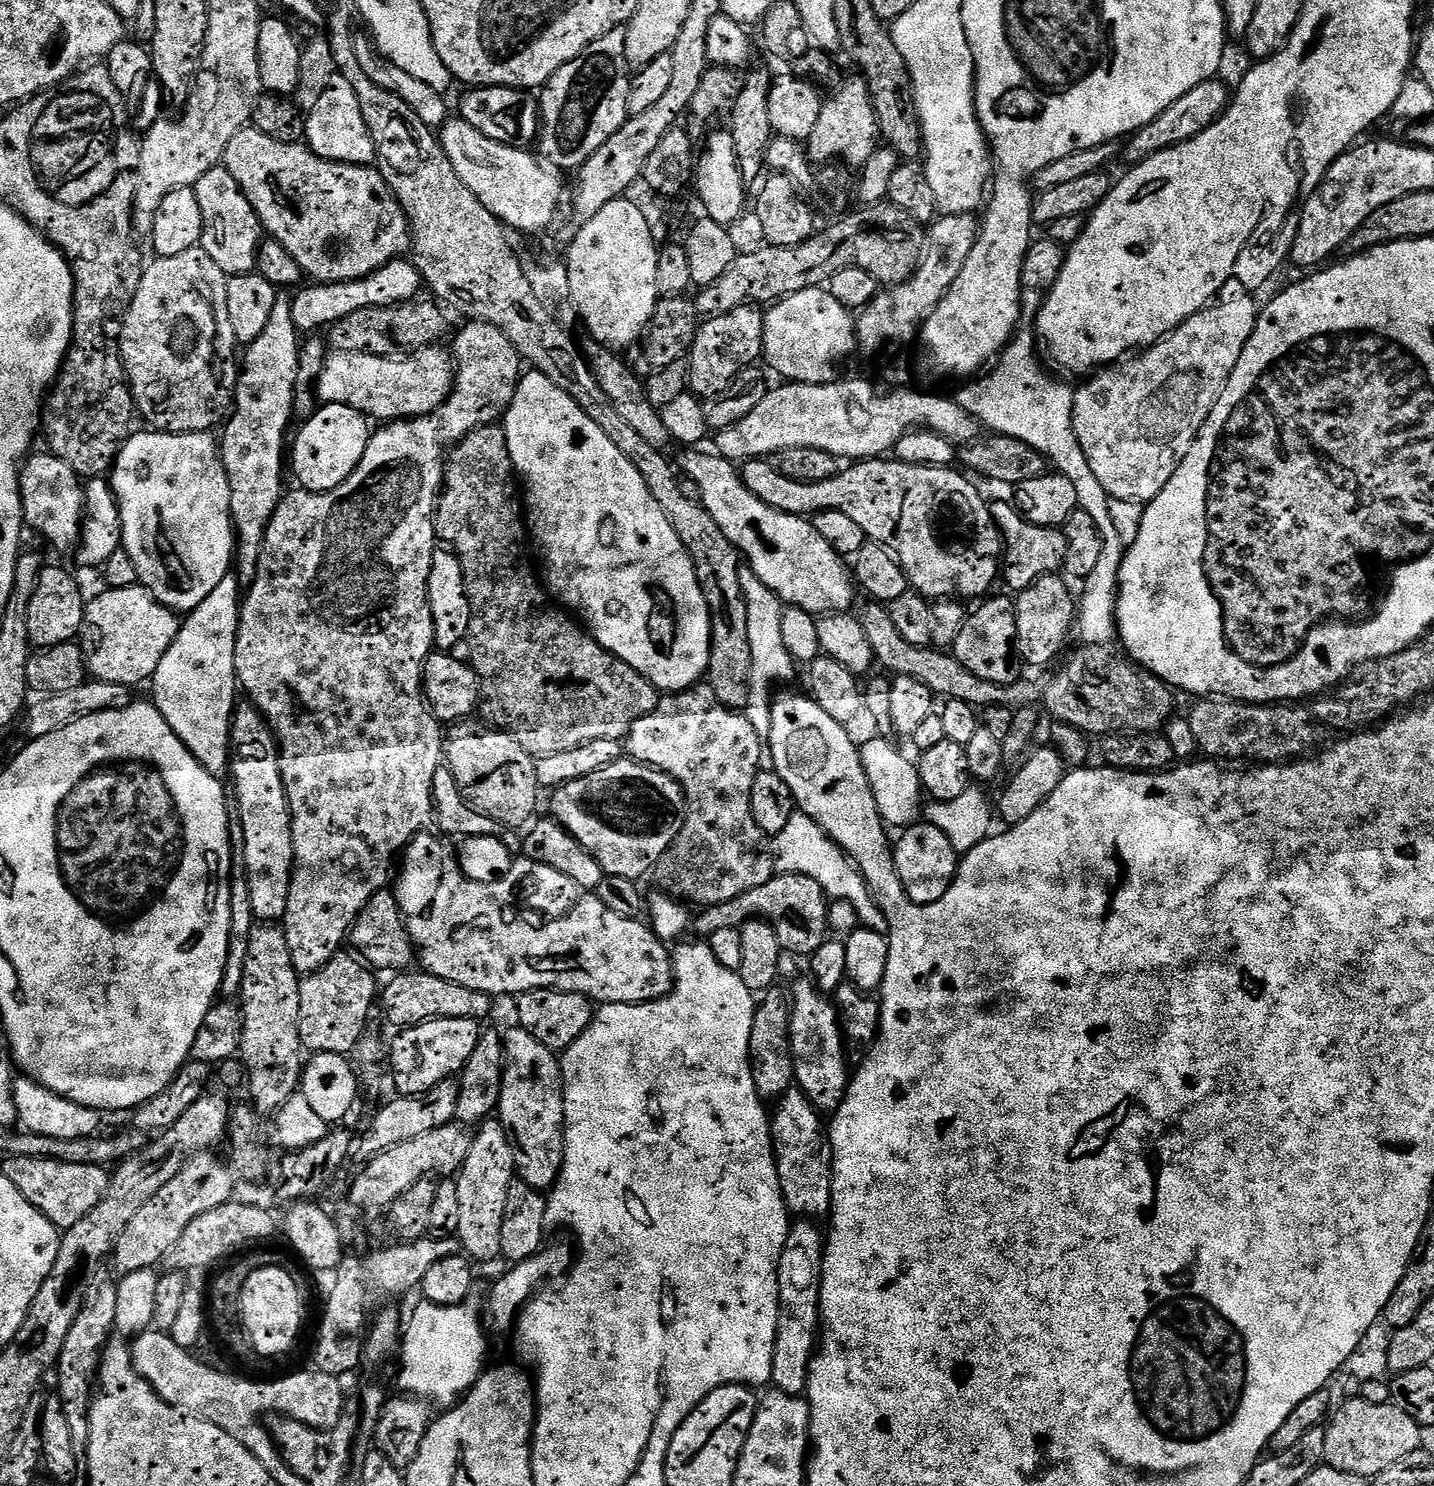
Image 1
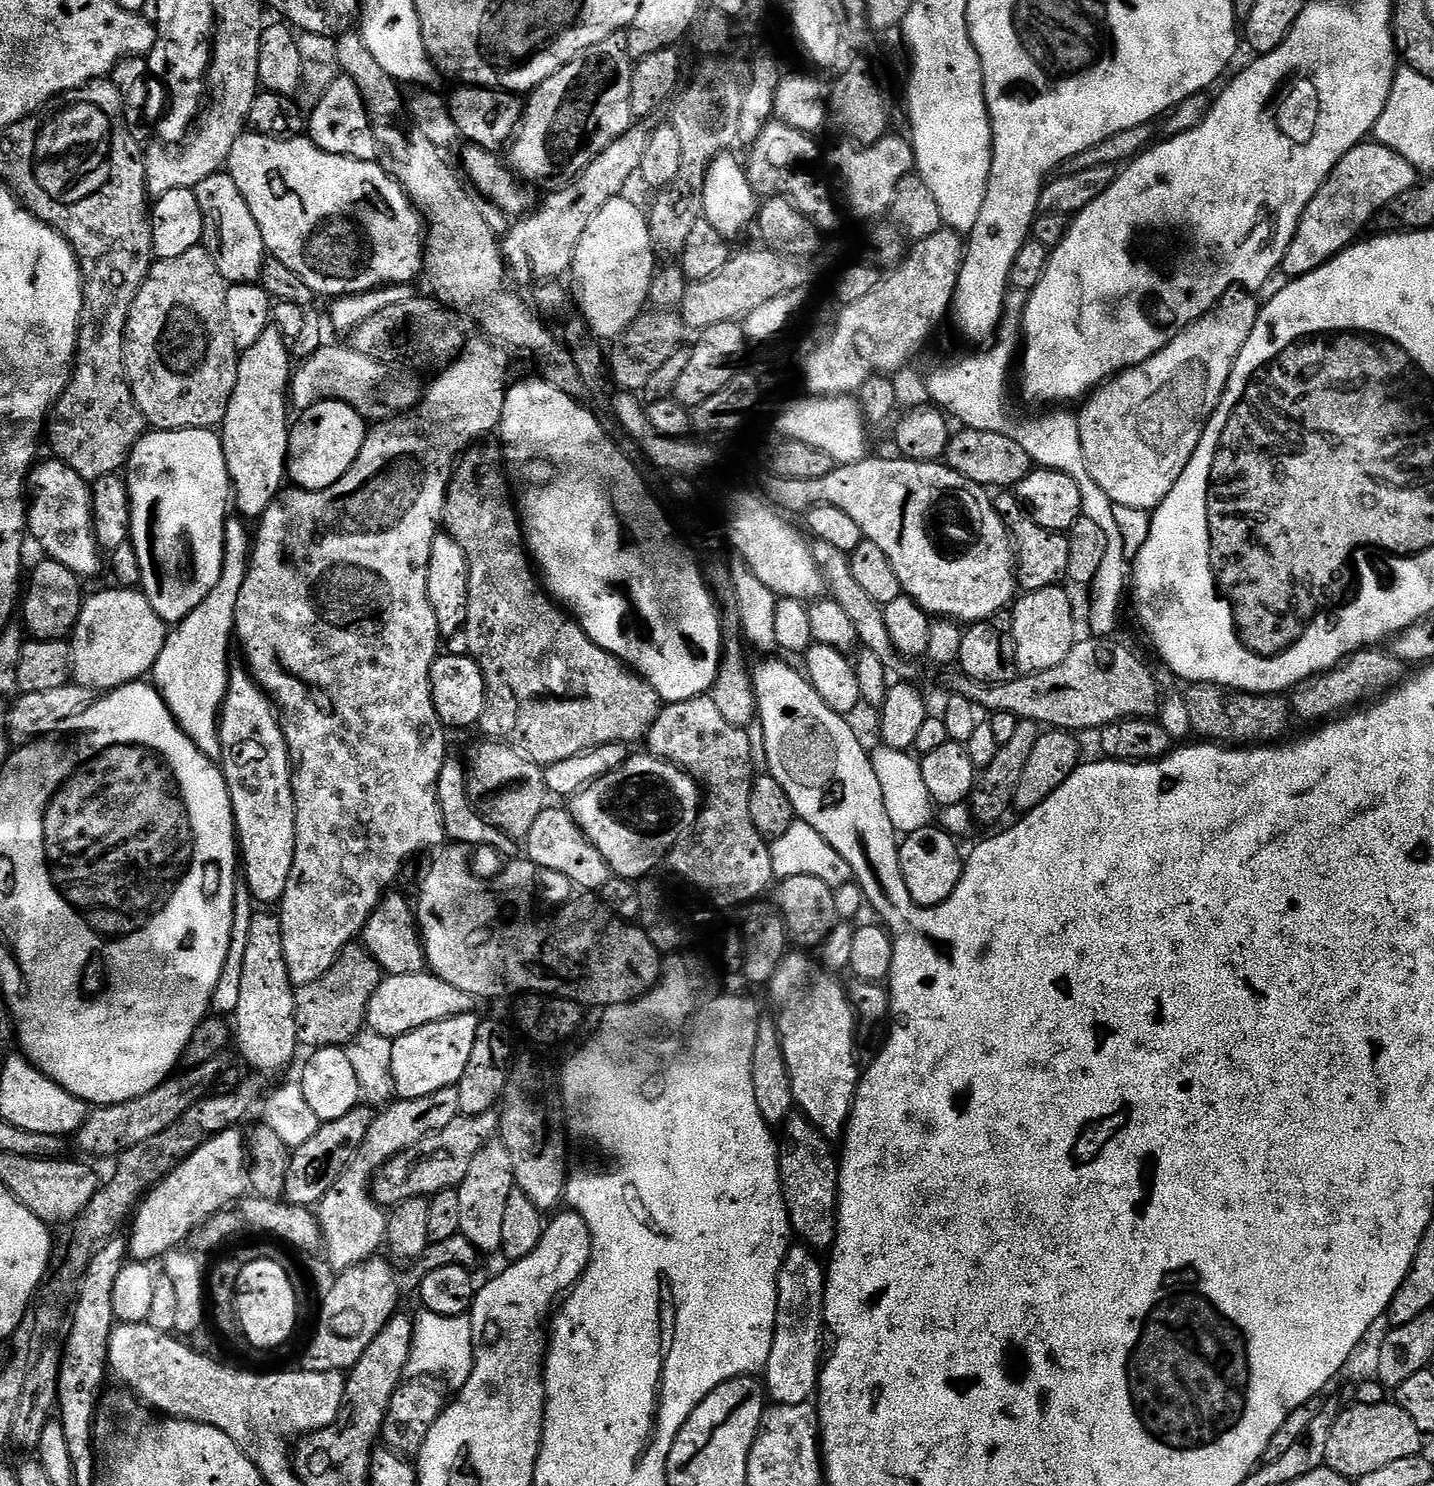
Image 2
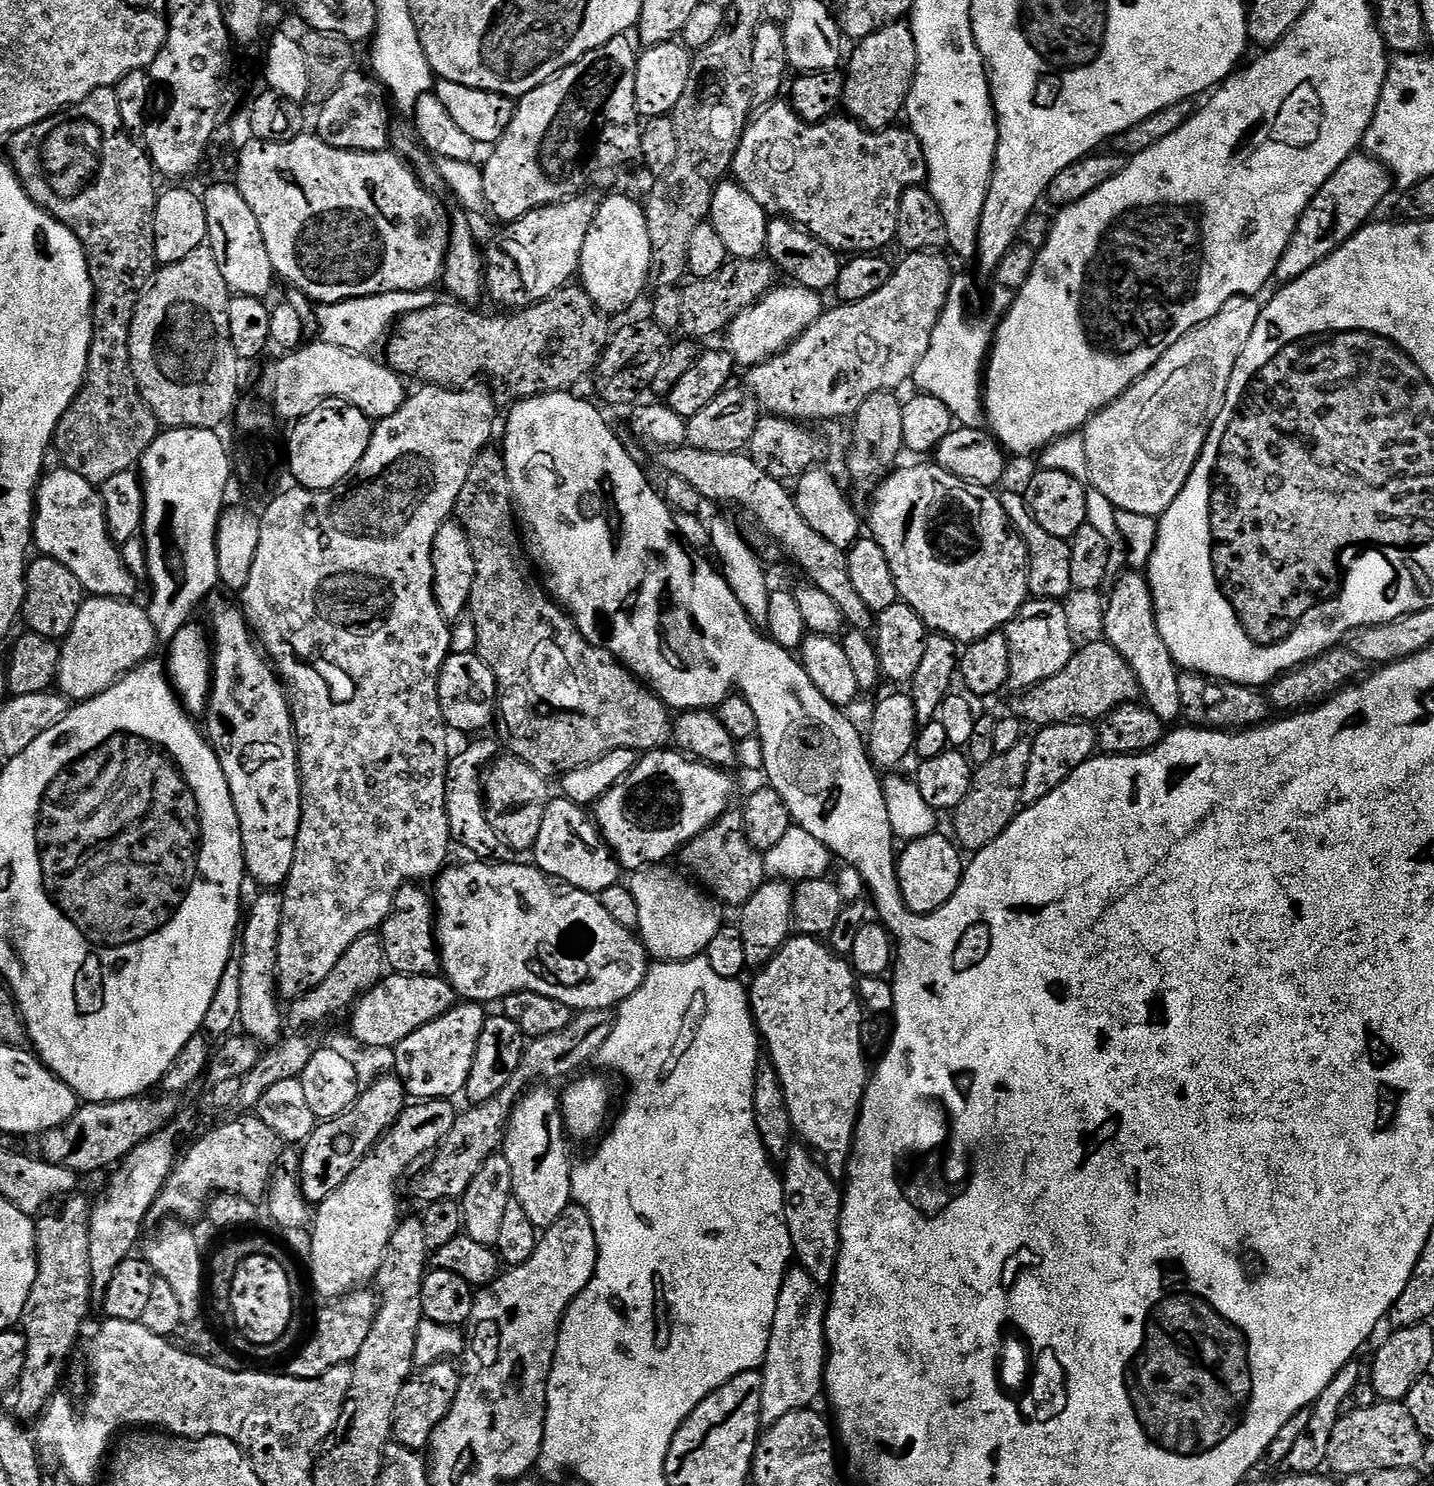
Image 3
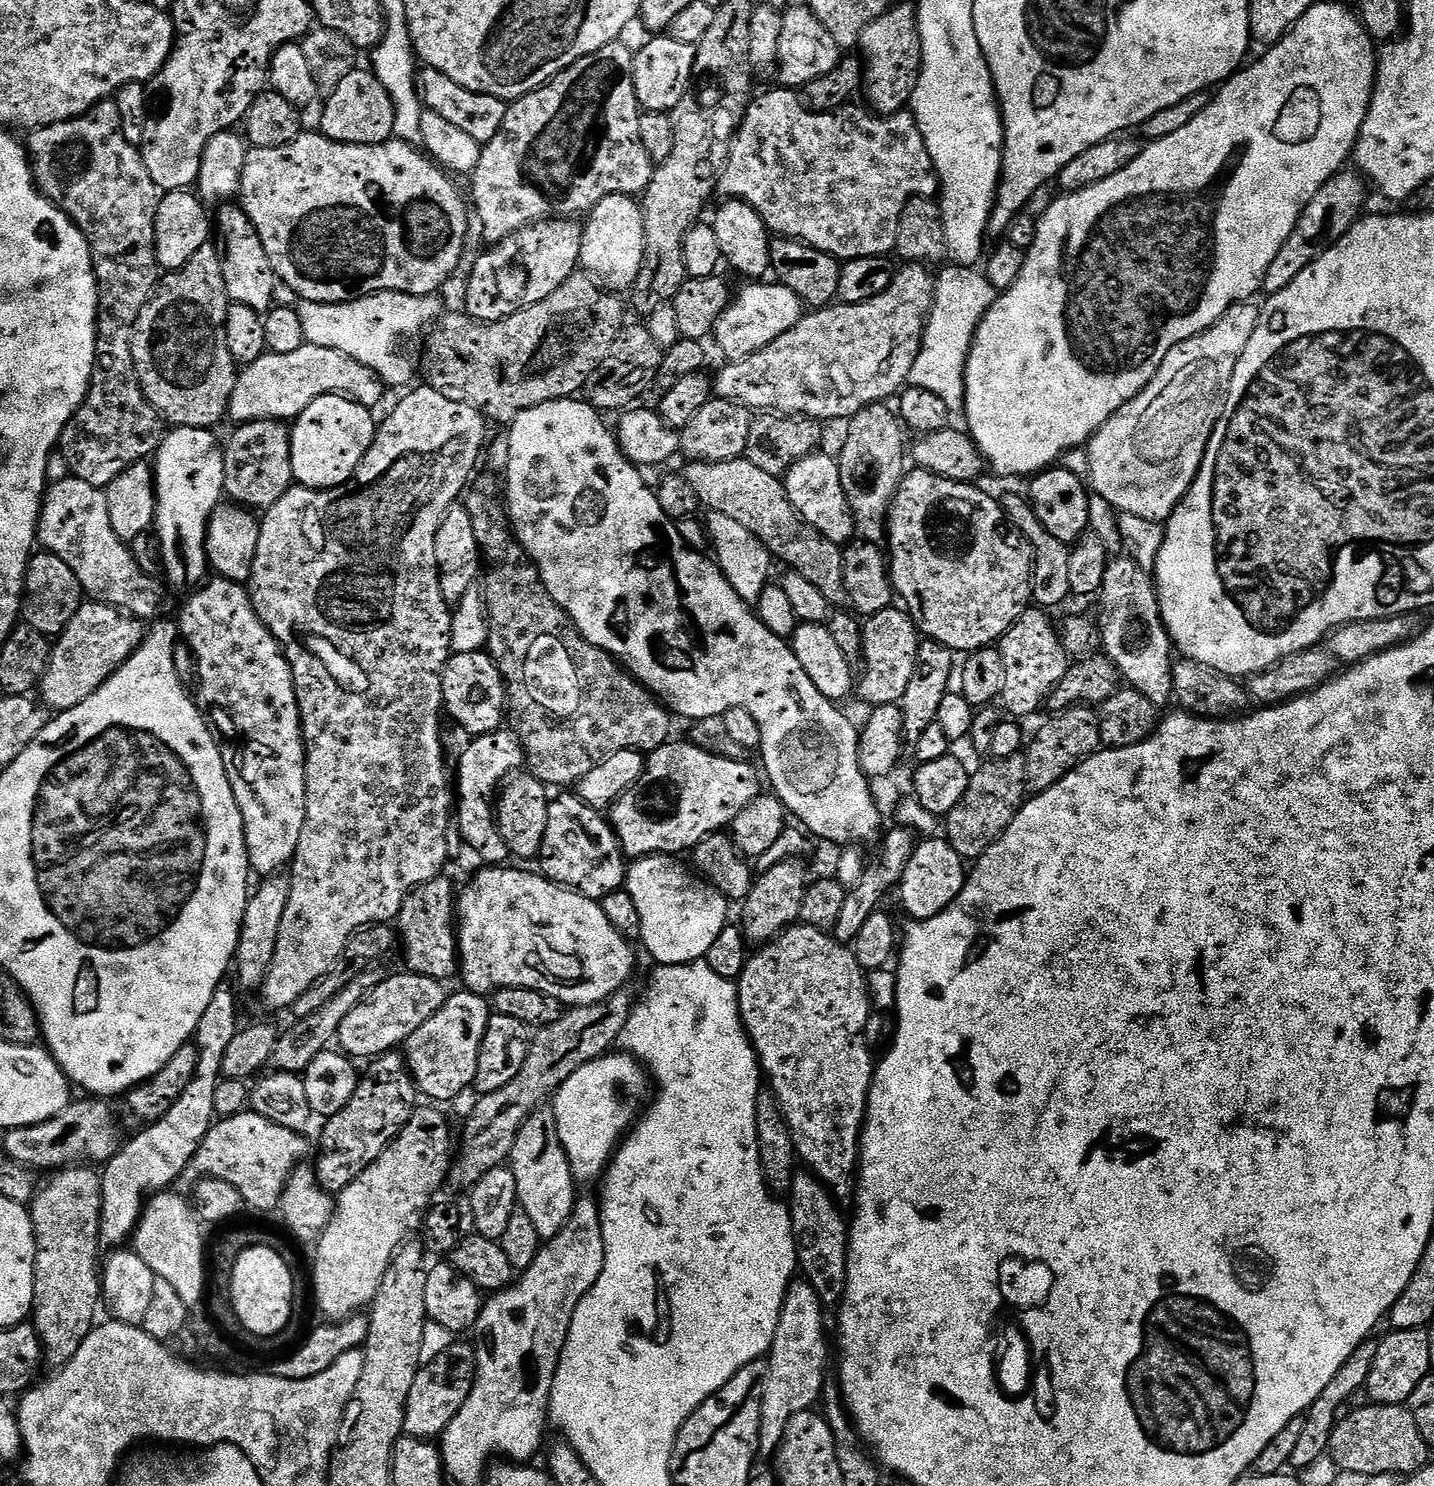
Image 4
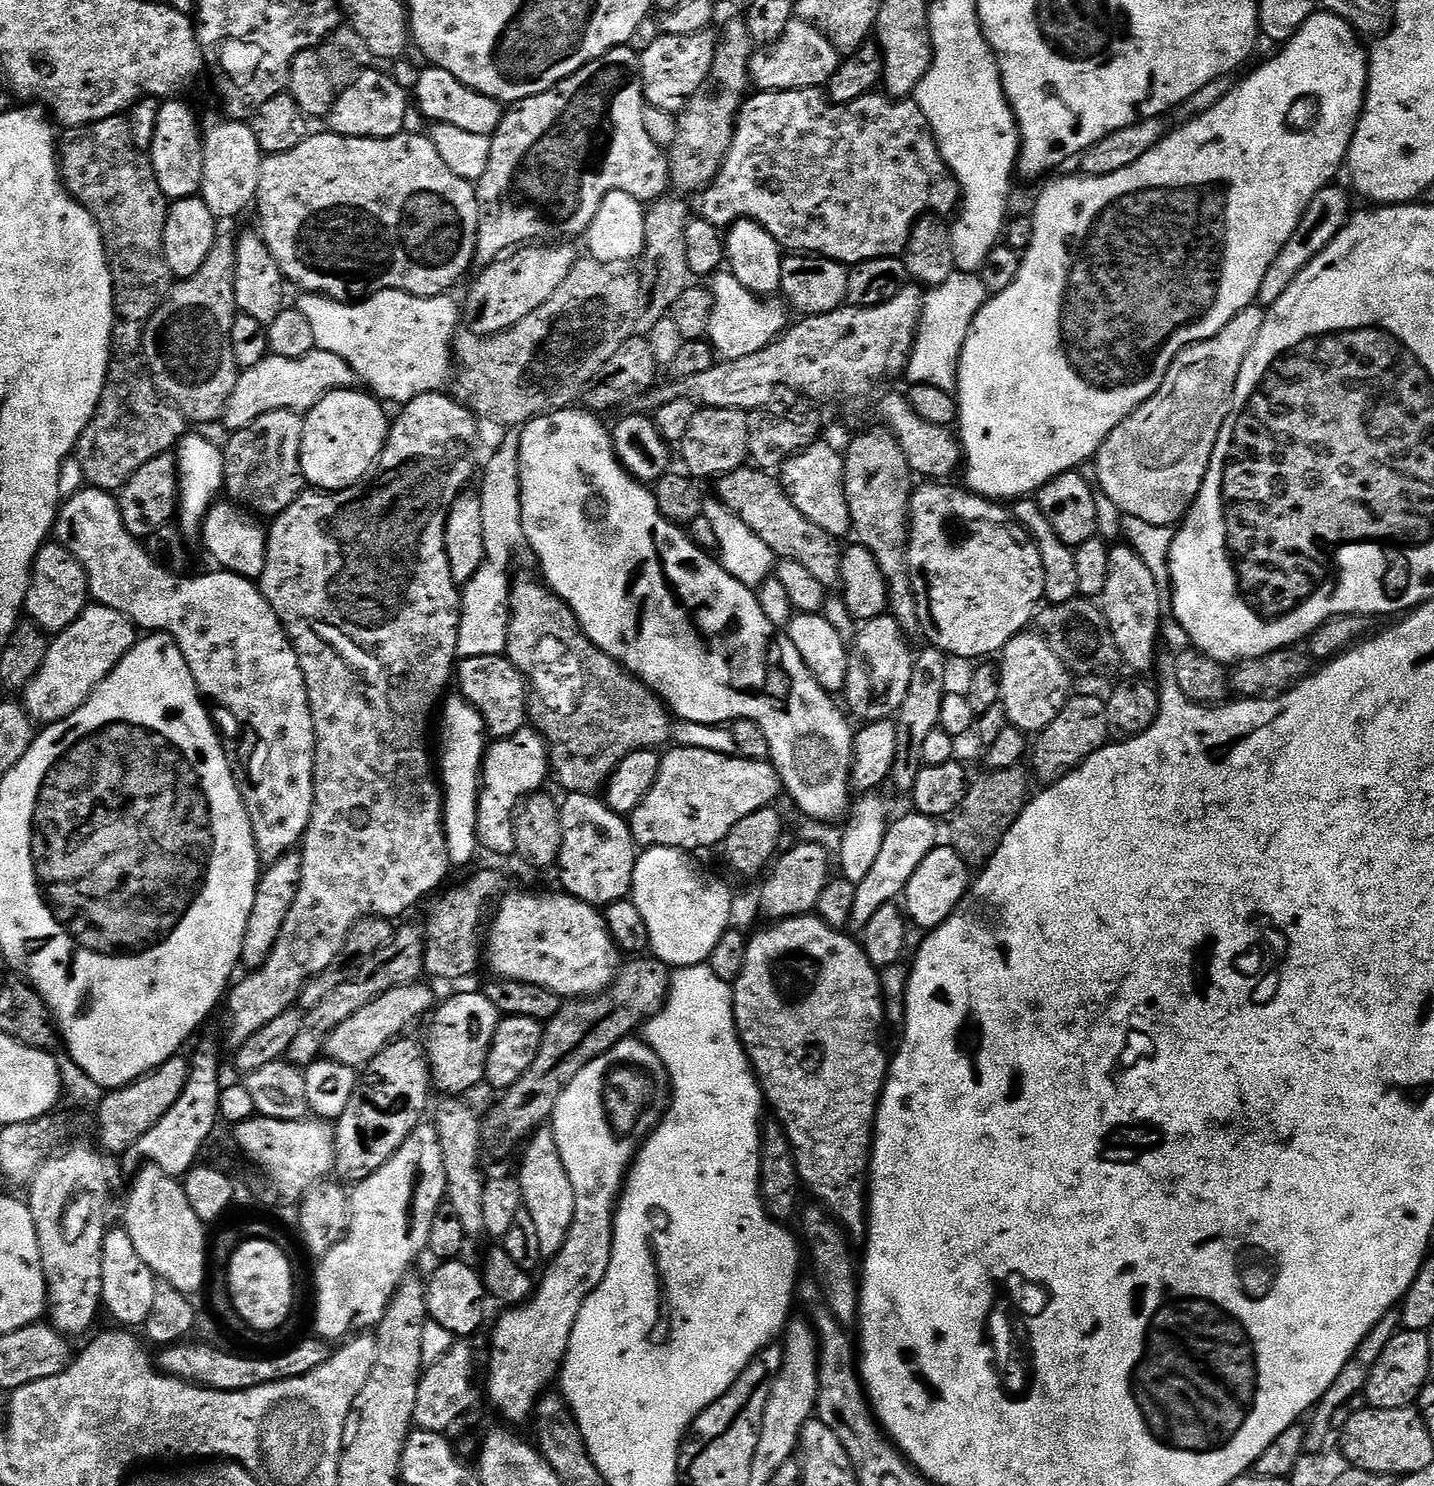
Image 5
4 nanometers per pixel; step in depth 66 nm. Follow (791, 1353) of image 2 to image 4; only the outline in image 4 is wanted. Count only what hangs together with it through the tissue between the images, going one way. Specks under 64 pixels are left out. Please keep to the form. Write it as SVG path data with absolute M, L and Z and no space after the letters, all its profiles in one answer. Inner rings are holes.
M803 1278L793 1279L786 1290L786 1298L782 1302L782 1314L778 1318L778 1330L774 1330L772 1350L768 1353L768 1377L764 1379L762 1394L762 1418L760 1419L760 1452L775 1453L782 1442L782 1434L786 1434L786 1426L794 1414L802 1414L817 1407L826 1383L824 1367L828 1364L828 1344L824 1341L825 1305L820 1303L814 1286L810 1286Z

